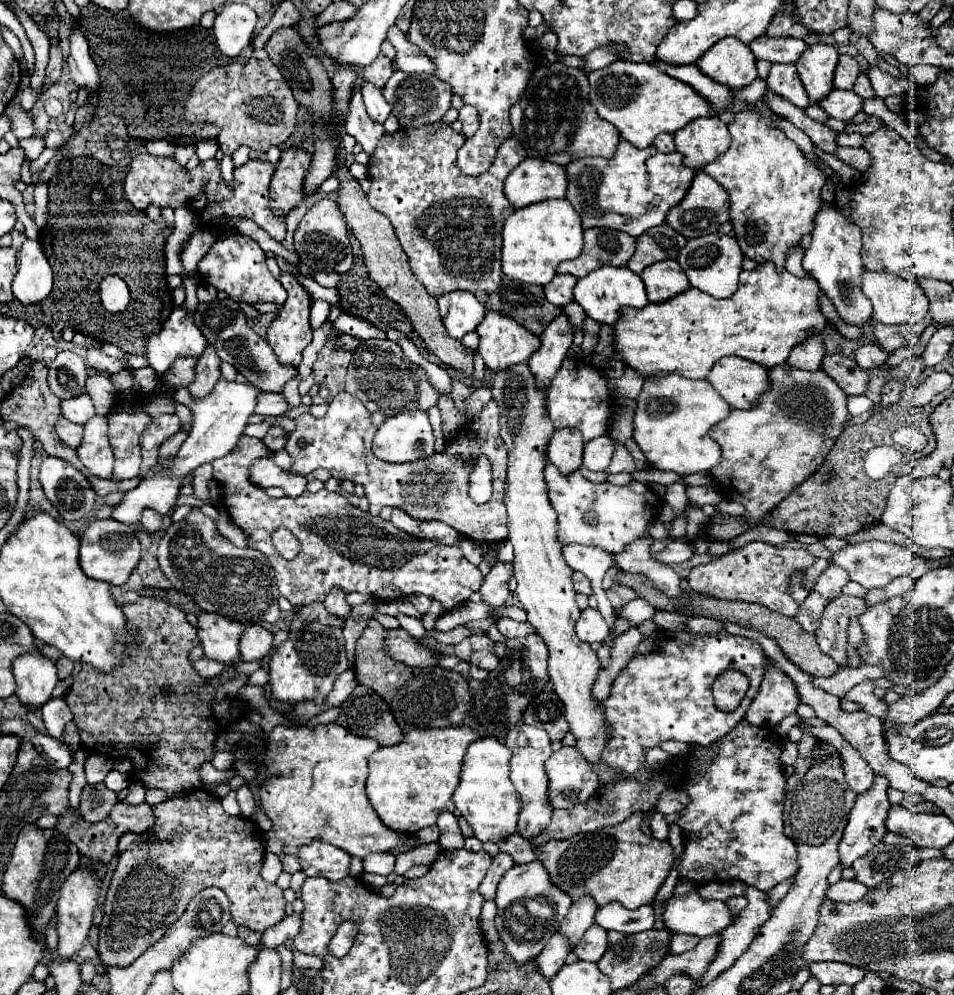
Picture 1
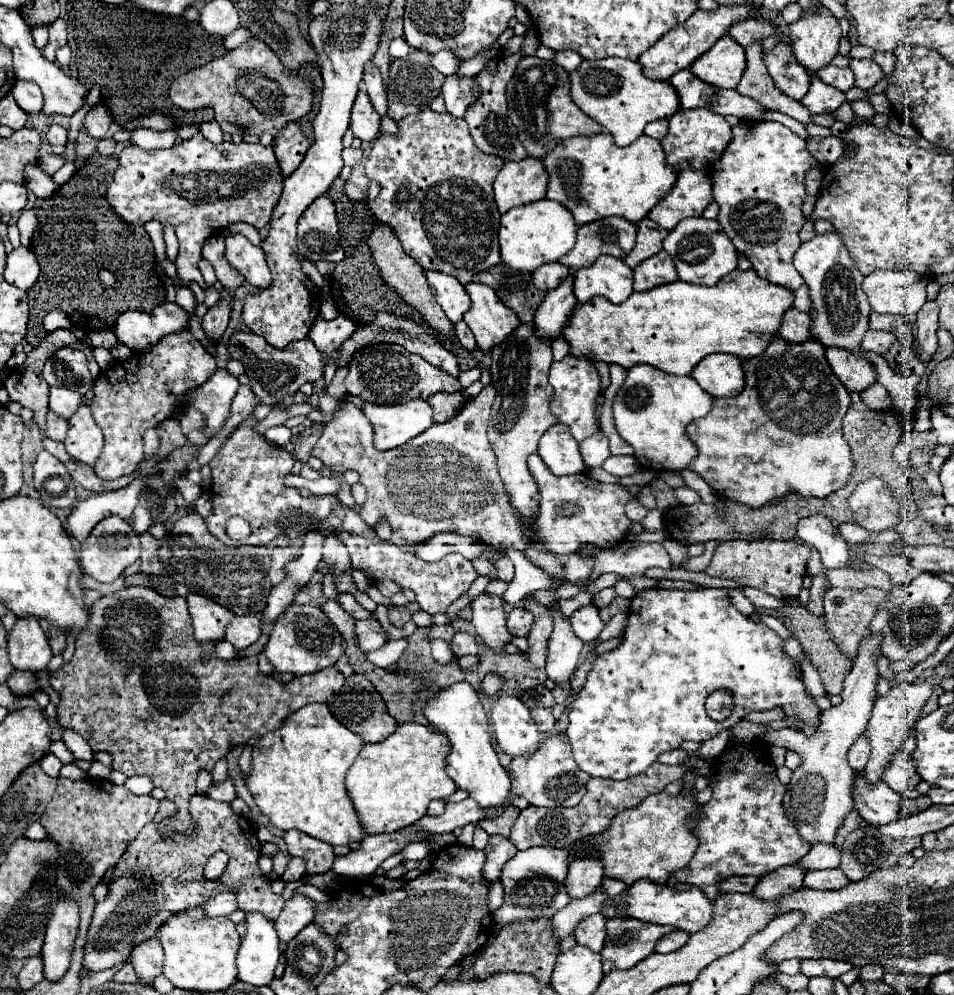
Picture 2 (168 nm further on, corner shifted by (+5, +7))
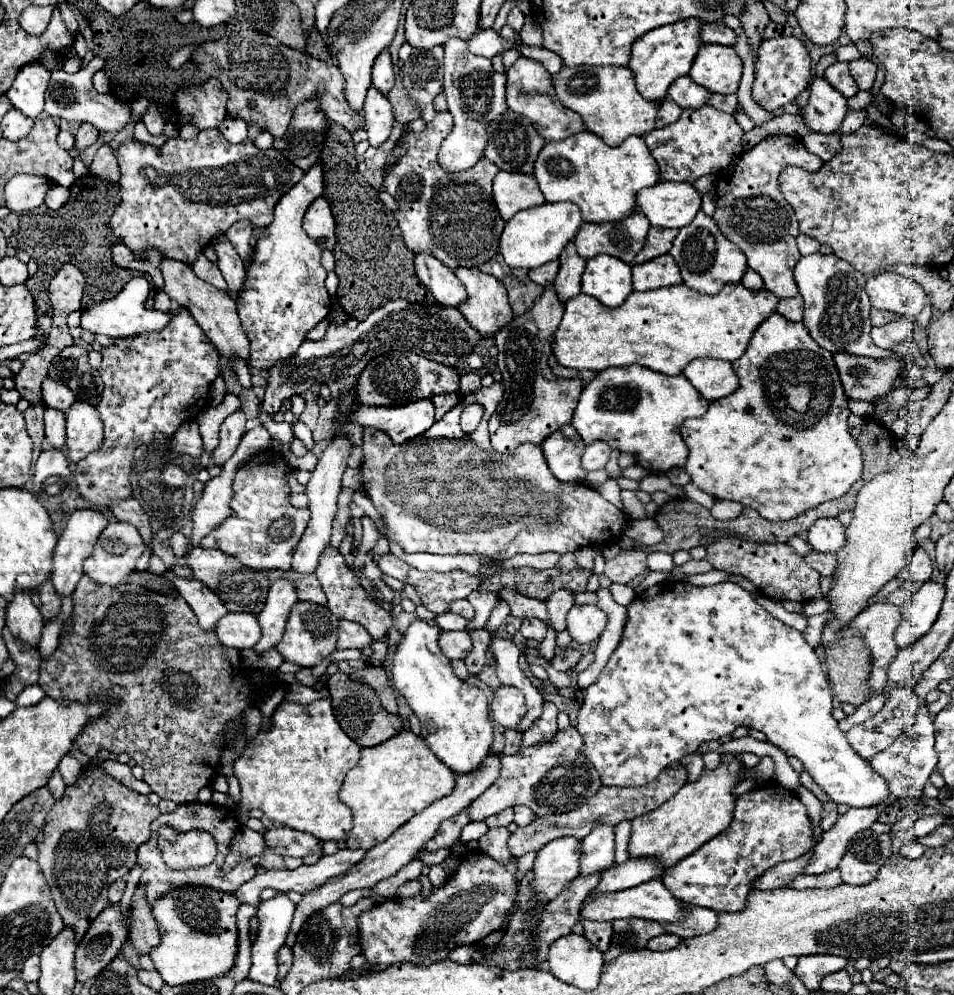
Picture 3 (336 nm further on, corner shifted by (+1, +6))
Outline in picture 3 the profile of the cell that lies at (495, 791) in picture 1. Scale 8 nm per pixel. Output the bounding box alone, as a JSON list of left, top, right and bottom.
[393,620,493,774]

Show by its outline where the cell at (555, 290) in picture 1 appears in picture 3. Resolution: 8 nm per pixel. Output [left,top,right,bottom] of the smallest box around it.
[529,260,559,288]

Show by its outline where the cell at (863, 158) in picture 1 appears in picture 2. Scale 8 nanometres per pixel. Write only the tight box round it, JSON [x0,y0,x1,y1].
[807,137,843,165]

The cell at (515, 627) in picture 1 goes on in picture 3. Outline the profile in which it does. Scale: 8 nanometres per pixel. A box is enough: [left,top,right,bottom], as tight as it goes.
[519,618,547,640]

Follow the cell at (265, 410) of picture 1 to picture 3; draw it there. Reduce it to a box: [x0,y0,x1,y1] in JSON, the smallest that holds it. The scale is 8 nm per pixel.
[211,410,247,466]

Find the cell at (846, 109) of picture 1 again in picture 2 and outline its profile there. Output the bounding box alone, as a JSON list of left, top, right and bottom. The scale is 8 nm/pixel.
[801,77,845,113]

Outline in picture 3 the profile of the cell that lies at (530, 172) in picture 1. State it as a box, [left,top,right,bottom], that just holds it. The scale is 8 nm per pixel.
[493,172,545,220]

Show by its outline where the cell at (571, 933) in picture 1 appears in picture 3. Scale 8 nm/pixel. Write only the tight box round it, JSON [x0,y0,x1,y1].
[581,824,615,874]

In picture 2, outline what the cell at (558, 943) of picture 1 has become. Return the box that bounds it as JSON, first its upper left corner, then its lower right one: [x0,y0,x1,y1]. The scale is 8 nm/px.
[553,887,607,939]

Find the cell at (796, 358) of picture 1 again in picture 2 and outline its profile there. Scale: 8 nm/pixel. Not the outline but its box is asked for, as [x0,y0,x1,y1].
[779,307,809,343]

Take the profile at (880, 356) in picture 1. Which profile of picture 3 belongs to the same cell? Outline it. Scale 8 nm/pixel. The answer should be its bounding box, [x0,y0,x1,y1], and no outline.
[871,318,915,348]

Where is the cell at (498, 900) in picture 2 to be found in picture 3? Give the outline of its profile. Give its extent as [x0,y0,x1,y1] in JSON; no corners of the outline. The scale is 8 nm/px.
[515,852,535,884]

